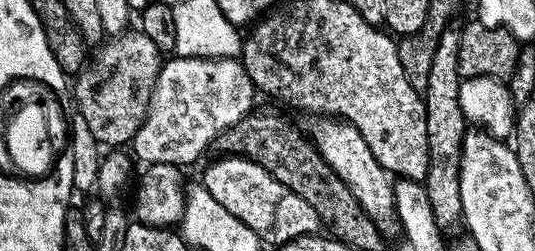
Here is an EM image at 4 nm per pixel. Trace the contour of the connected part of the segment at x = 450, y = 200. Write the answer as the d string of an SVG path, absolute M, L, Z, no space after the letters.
M449 27L441 35L441 43L433 55L433 68L429 71L429 83L425 94L427 106L427 142L429 143L429 171L425 188L427 198L433 207L437 227L450 231L463 219L461 207L461 155L463 137L469 131L469 122L461 111L459 98L459 35L460 30Z

